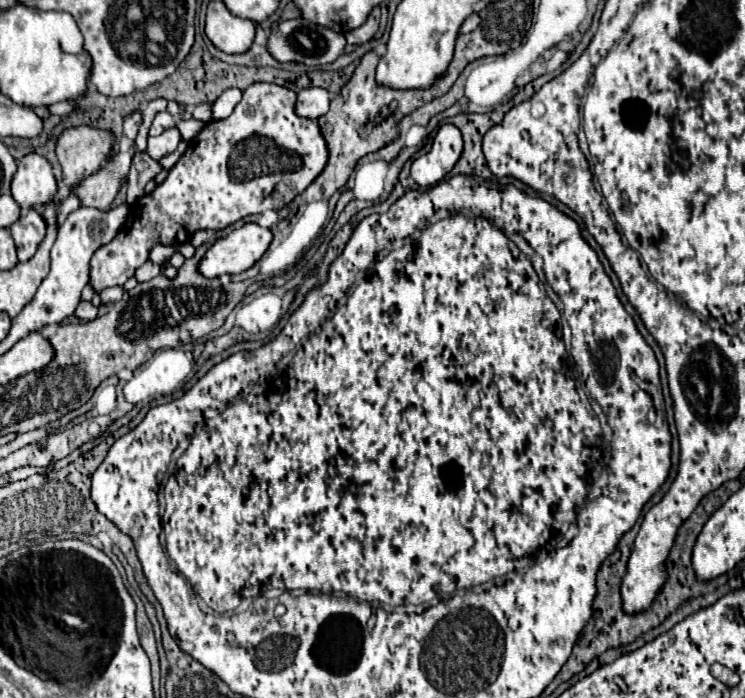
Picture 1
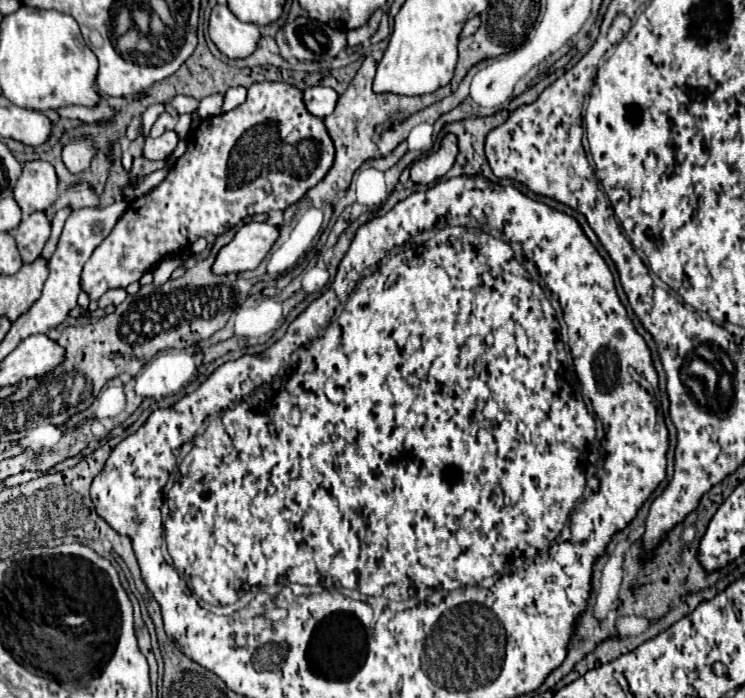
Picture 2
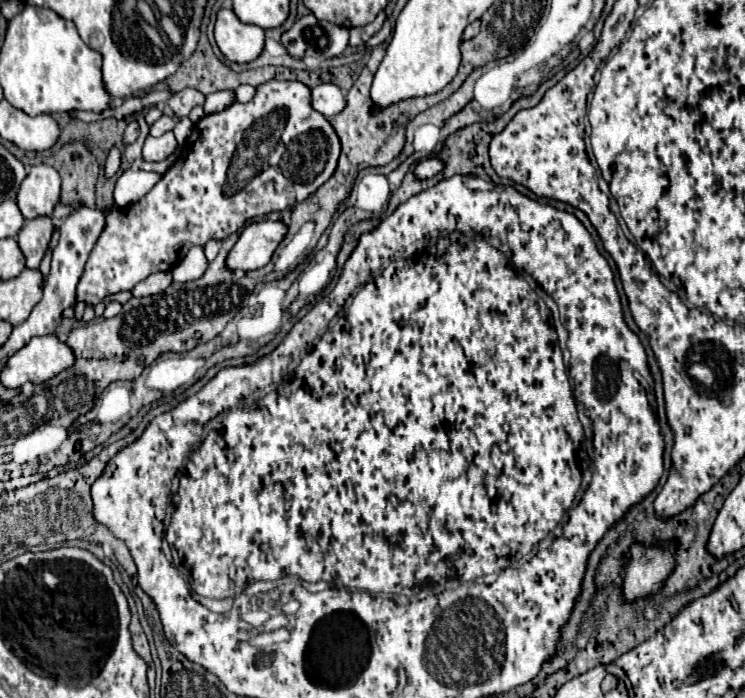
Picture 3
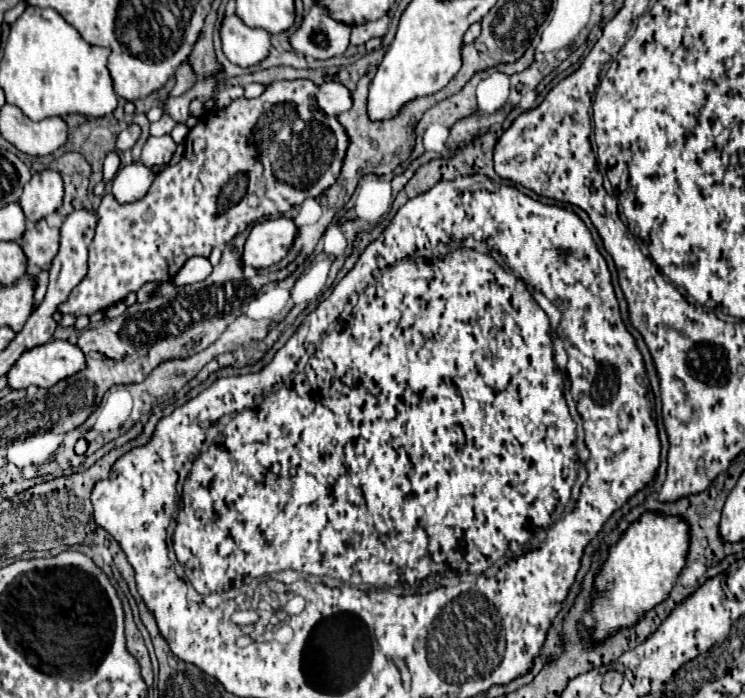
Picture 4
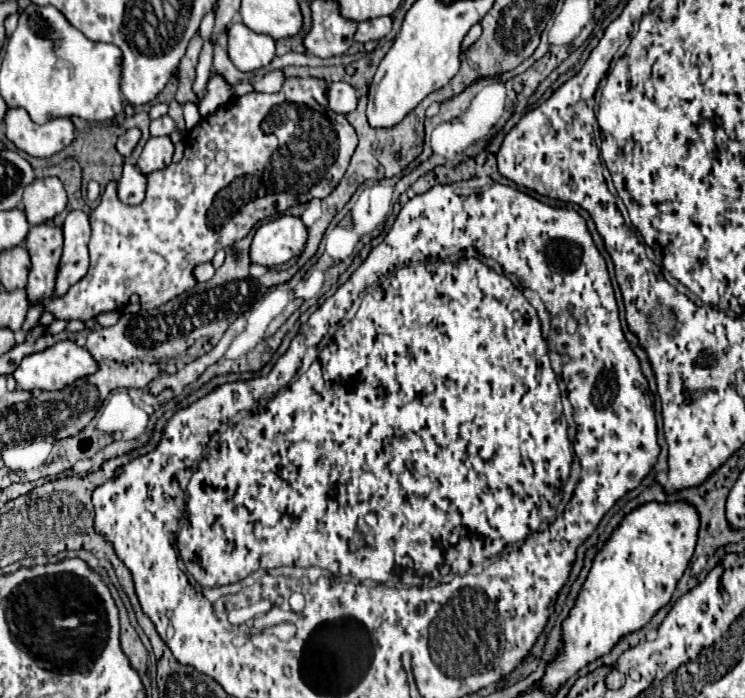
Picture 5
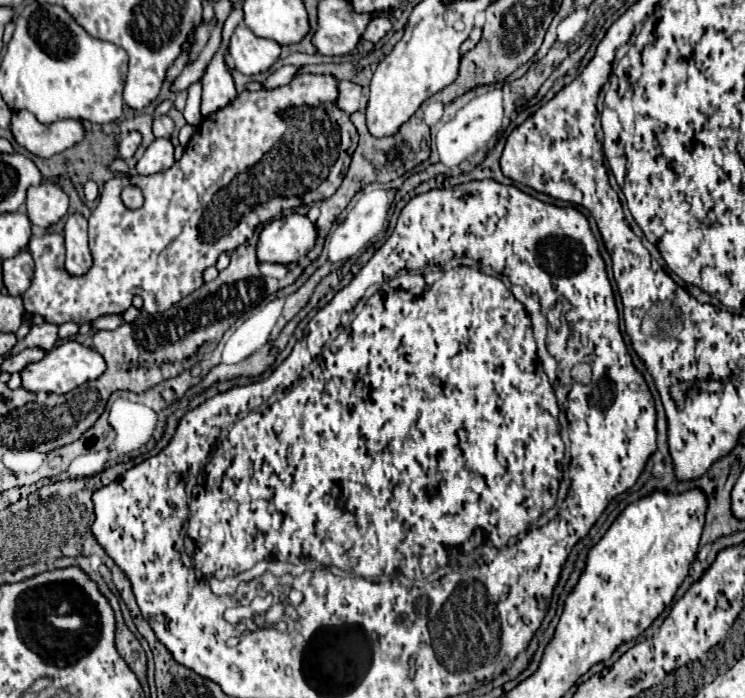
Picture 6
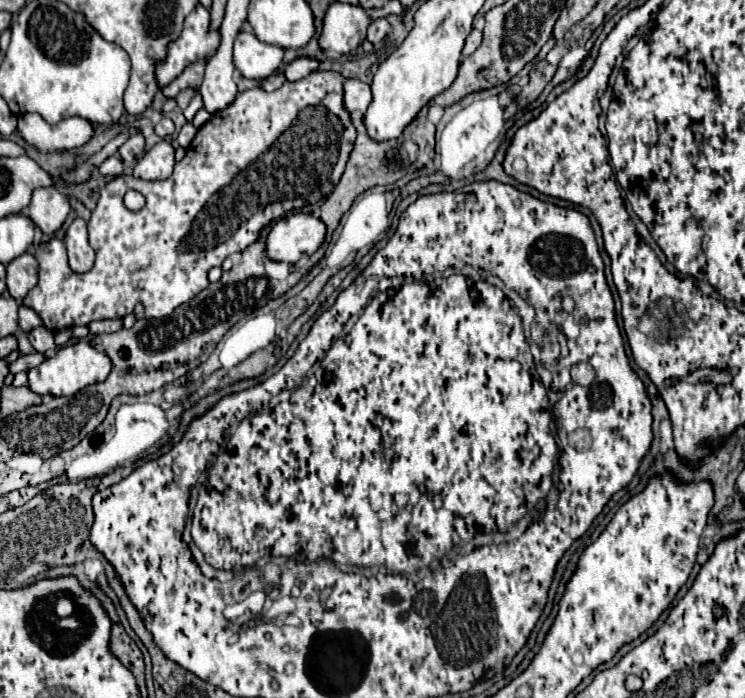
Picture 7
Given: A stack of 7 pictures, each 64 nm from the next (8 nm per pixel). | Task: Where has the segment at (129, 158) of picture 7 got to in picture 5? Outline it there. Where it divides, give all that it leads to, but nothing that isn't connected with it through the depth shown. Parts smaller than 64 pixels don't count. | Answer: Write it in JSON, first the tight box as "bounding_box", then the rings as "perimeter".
{"bounding_box":[116,128,140,156],"perimeter":[[[130,128],[130,130],[126,130],[124,134],[118,136],[116,150],[118,150],[122,156],[128,156],[128,154],[132,154],[134,146],[138,144],[138,140],[140,140],[140,130],[138,130],[138,128]]]}

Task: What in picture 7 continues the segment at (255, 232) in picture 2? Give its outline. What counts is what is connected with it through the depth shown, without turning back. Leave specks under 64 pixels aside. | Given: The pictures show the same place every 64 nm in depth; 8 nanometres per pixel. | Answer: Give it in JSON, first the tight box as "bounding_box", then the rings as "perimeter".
{"bounding_box":[266,212,326,264],"perimeter":[[[294,212],[276,220],[266,236],[266,256],[270,260],[294,264],[304,254],[312,256],[324,242],[326,226],[322,220]]]}

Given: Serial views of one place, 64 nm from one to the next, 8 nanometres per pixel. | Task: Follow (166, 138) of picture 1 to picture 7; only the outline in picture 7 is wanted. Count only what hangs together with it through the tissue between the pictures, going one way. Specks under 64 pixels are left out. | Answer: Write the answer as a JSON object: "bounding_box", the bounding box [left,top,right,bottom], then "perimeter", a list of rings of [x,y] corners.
{"bounding_box":[134,140,174,180],"perimeter":[[[168,140],[158,142],[150,148],[134,166],[134,176],[142,180],[160,180],[168,178],[174,168],[174,148]]]}

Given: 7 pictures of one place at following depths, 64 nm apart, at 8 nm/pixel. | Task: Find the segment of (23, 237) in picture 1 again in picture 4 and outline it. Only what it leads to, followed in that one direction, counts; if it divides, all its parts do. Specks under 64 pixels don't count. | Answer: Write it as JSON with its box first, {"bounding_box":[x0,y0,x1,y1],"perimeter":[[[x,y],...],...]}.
{"bounding_box":[18,220,60,276],"perimeter":[[[38,220],[30,228],[26,228],[24,236],[18,240],[26,258],[28,258],[28,274],[38,276],[40,270],[50,268],[50,262],[57,254],[60,240],[60,229],[52,228],[46,220]]]}

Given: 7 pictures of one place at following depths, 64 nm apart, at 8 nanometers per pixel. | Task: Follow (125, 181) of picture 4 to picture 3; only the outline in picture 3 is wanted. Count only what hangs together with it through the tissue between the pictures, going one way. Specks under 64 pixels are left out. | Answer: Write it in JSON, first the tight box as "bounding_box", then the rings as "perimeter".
{"bounding_box":[114,168,162,208],"perimeter":[[[136,168],[126,170],[116,182],[116,190],[114,190],[116,204],[124,208],[124,206],[140,200],[144,194],[148,194],[152,190],[152,186],[160,178],[162,178],[162,174],[158,174],[158,172],[144,172],[144,170],[136,170]]]}

